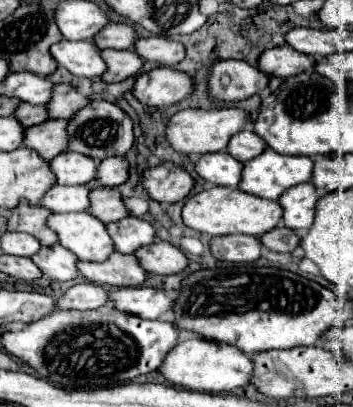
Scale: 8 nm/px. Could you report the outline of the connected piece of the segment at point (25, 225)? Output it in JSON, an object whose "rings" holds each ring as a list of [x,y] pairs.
{"rings":[[[22,200],[22,204],[16,206],[16,214],[18,214],[18,232],[34,236],[42,246],[52,246],[58,242],[54,232],[46,228],[46,216],[50,216],[50,212],[38,206],[30,206],[26,200]]]}

